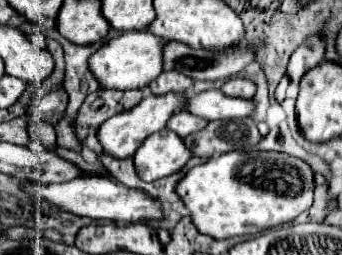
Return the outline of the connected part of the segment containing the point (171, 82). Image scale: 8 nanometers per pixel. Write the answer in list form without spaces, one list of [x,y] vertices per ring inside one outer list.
[[[163,71],[155,81],[151,81],[149,89],[153,95],[163,95],[167,91],[187,91],[193,87],[193,79],[179,71]]]

